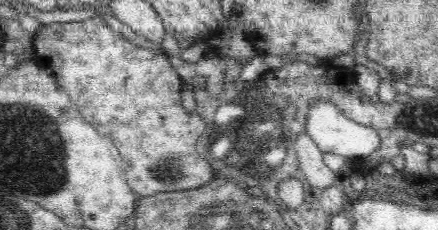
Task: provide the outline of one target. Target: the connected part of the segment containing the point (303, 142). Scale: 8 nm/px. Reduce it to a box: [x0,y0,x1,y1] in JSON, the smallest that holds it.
[290,131,338,191]

